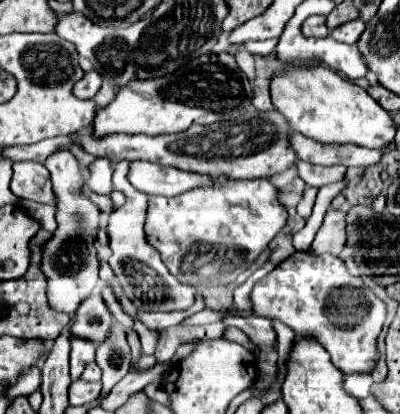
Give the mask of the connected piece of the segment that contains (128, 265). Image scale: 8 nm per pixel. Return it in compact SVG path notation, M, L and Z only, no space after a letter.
M123 160L116 165L115 172L113 172L113 184L117 190L121 190L127 196L127 202L125 206L121 206L109 216L109 240L111 240L109 246L113 250L113 256L109 258L109 266L119 278L125 296L133 300L139 310L187 310L189 306L193 306L197 298L197 288L181 284L173 274L169 274L169 270L165 268L165 264L161 262L155 250L147 250L141 254L141 248L151 248L145 242L145 232L143 232L147 194L137 192L129 184L128 169L129 162Z

